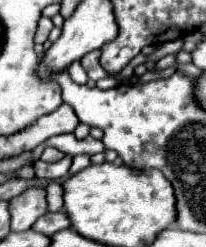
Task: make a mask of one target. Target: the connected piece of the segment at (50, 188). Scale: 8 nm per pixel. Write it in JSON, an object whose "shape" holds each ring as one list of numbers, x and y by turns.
{"shape":[[51,183,46,187,48,210,57,212,63,207,63,188,58,183]]}

